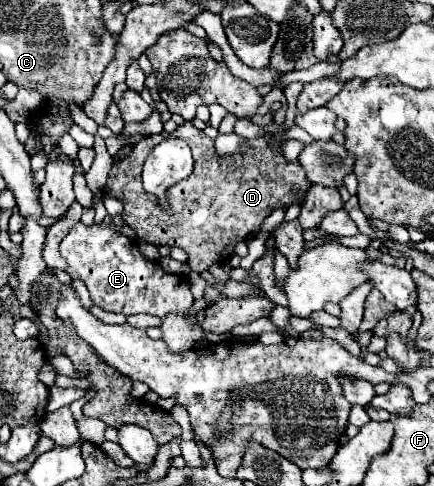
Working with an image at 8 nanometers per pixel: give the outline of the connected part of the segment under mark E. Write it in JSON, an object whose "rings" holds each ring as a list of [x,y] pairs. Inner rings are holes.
{"rings":[[[82,223],[74,225],[60,243],[60,255],[68,263],[68,275],[72,279],[80,279],[90,291],[92,303],[102,307],[104,311],[124,315],[148,313],[156,317],[166,317],[168,313],[188,313],[194,303],[186,279],[184,287],[180,287],[180,275],[162,271],[160,265],[140,253],[138,245],[132,239],[106,227],[104,223],[92,227],[86,227]]]}

